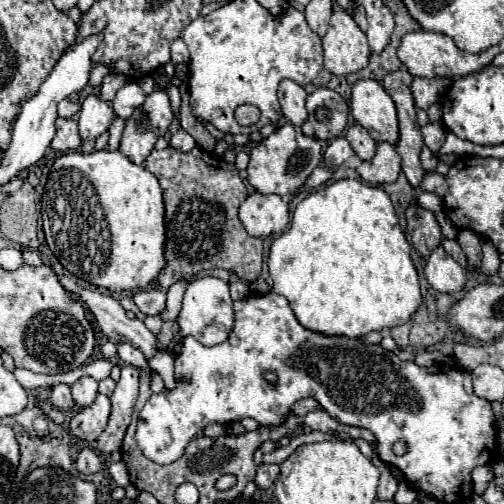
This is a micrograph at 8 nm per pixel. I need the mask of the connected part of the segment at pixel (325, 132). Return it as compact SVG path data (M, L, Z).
M316 88L308 100L308 120L314 126L314 136L322 142L328 142L340 136L348 124L350 108L348 102L330 88Z

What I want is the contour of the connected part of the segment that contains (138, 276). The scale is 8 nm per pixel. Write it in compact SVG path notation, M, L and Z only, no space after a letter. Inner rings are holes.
M108 150L80 154L68 152L56 158L42 194L42 218L46 244L60 264L76 278L110 292L136 292L148 288L166 268L166 222L162 188L144 166L132 164L126 156Z

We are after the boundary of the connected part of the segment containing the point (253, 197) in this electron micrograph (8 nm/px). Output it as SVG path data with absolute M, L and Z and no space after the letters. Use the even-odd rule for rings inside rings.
M250 194L246 202L240 206L238 218L244 230L254 238L268 238L270 234L280 234L290 224L288 204L276 194Z

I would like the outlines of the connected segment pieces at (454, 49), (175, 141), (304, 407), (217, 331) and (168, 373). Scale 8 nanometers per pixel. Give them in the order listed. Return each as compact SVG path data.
M418 30L418 32L408 32L398 48L398 58L400 62L408 68L408 72L412 76L422 76L422 78L436 78L436 76L448 76L448 78L460 78L472 72L478 72L480 68L488 66L492 62L492 58L500 52L500 46L492 46L480 54L470 54L460 50L454 40L446 34L438 34L438 32L426 32L426 30Z
M178 130L178 132L172 134L172 138L170 138L170 146L172 146L174 150L178 150L178 152L190 152L190 150L196 146L196 142L194 142L194 138L192 138L188 132Z
M302 398L292 406L292 412L298 414L298 416L304 416L304 414L316 410L316 408L318 408L318 402L314 398Z
M206 276L188 284L184 292L184 300L182 300L182 310L178 314L182 336L196 336L196 340L208 346L220 344L228 338L228 332L232 330L232 322L234 322L234 312L232 312L232 298L230 298L228 282Z
M158 352L152 360L150 360L150 368L156 370L162 378L168 390L176 388L176 378L174 378L174 356L170 352Z

